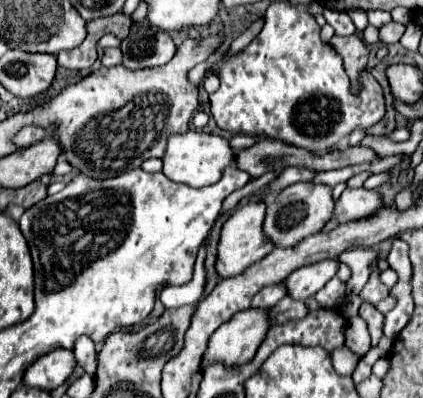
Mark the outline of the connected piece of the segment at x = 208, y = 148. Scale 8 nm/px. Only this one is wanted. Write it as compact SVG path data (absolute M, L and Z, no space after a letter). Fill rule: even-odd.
M188 131L184 135L172 135L168 139L168 147L162 157L162 161L164 161L162 171L166 177L170 177L176 183L186 183L190 187L206 187L206 185L220 181L224 169L228 165L232 165L234 159L236 159L236 153L224 137Z

